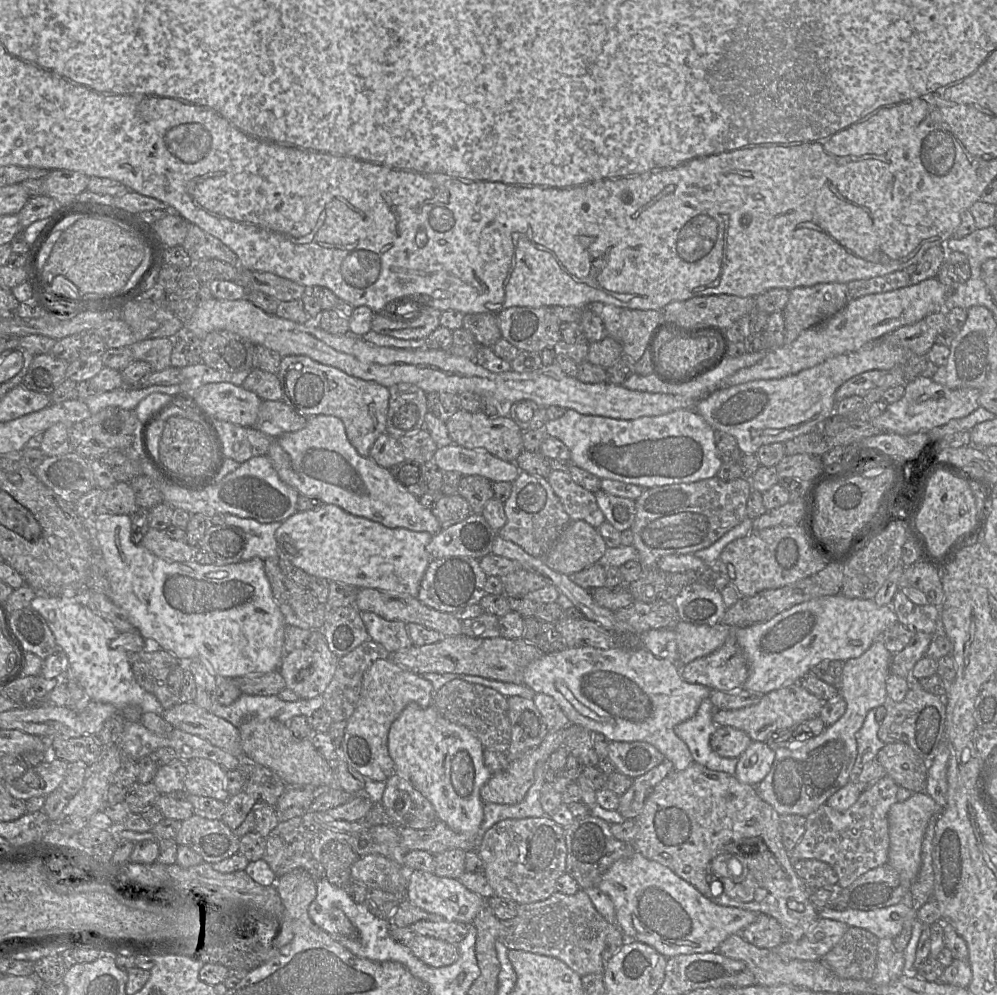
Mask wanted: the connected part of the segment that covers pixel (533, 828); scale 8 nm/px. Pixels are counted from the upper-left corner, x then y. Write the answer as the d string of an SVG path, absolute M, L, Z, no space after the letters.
M549 816L505 819L496 823L485 833L480 831L480 844L477 853L484 863L484 875L494 896L528 904L549 898L556 891L556 880L566 869L566 841L564 828Z

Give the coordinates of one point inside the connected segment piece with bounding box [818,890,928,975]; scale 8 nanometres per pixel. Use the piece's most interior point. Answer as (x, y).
(887, 922)

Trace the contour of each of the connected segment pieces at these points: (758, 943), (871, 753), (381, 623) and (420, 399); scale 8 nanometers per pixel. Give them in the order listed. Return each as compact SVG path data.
M760 913L756 920L743 929L742 937L758 948L775 948L783 942L782 928L779 922Z
M875 709L868 711L862 727L855 734L857 743L857 756L851 770L852 778L857 778L864 765L876 758L880 749L886 745L878 738L880 723L875 718Z
M361 612L361 617L371 640L381 643L391 653L413 646L406 623L396 620L386 620L373 612Z
M398 383L389 387L389 394L386 433L399 439L421 430L428 412L426 393L413 384Z

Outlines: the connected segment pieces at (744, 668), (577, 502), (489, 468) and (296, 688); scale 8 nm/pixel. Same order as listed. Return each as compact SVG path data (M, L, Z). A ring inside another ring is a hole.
M730 629L729 636L719 649L686 665L680 665L680 674L686 682L720 691L743 688L749 667L737 643L734 629Z
M551 470L547 481L560 499L570 520L583 520L598 529L606 521L595 494L573 481L568 471Z
M454 443L437 448L432 461L441 471L453 471L461 476L479 475L492 483L512 483L520 472L514 461L505 461L486 450L468 449Z
M326 640L287 653L279 668L286 683L285 689L292 690L299 699L313 699L322 695L334 677L339 660L340 657L329 649Z

